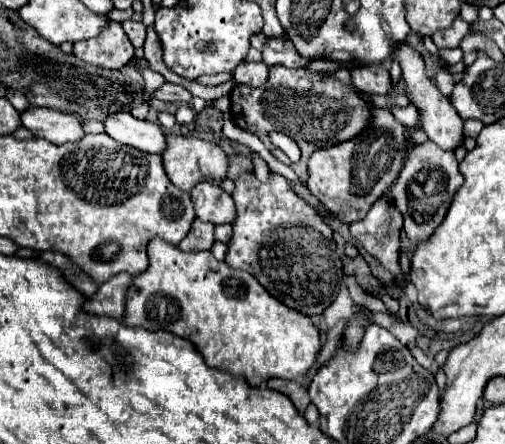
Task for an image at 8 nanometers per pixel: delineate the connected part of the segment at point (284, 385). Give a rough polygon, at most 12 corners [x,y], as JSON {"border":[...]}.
{"border":[[270,378],[268,388],[274,388],[294,402],[304,414],[310,404],[308,392],[298,382]]}

